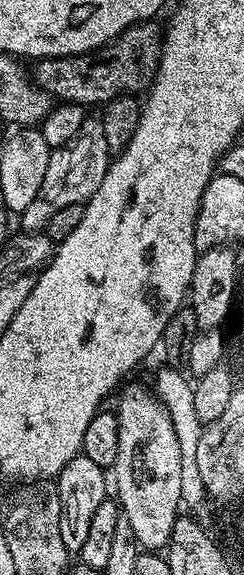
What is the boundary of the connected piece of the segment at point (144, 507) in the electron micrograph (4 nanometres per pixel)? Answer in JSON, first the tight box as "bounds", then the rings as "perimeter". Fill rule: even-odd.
{"bounds":[112,390,182,549],"perimeter":[[[150,390],[124,393],[116,415],[120,426],[120,454],[116,454],[112,469],[112,484],[118,487],[117,503],[143,549],[165,549],[182,504],[180,444],[173,420],[166,405]]]}

